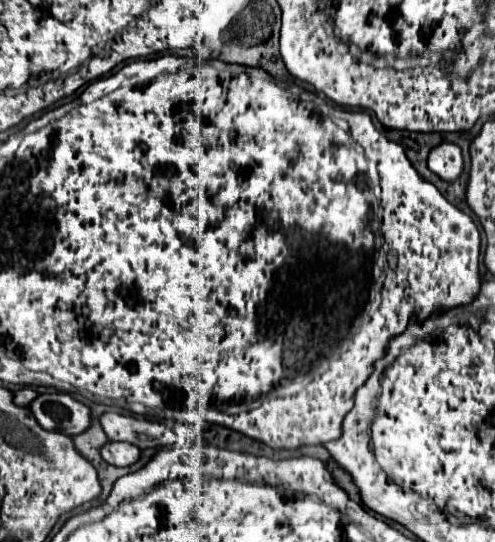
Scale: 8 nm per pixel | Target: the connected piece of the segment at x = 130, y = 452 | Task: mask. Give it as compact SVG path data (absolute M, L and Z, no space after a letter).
M108 441L106 445L102 445L100 455L102 455L102 459L104 459L106 463L110 463L110 465L128 467L128 465L132 465L134 461L138 461L140 449L134 447L132 443L114 443L114 441Z

